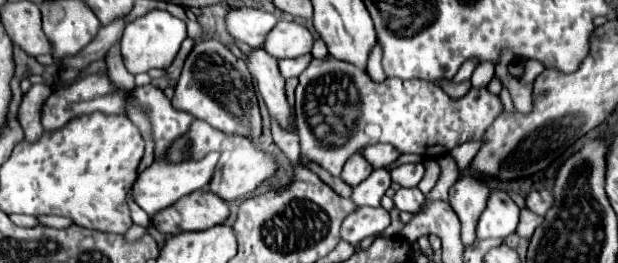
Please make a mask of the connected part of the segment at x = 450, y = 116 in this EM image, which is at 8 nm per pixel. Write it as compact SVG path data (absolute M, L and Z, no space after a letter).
M330 56L322 60L312 60L310 68L302 72L300 84L296 88L296 130L300 136L302 154L310 160L326 168L332 176L340 176L346 160L358 152L362 152L368 144L386 142L398 148L400 152L420 154L420 156L440 156L450 152L452 148L468 142L480 140L486 128L502 114L500 96L488 92L488 88L470 88L462 98L450 98L440 86L428 80L400 80L386 78L384 82L374 82L368 72L356 68L350 62L334 60Z

